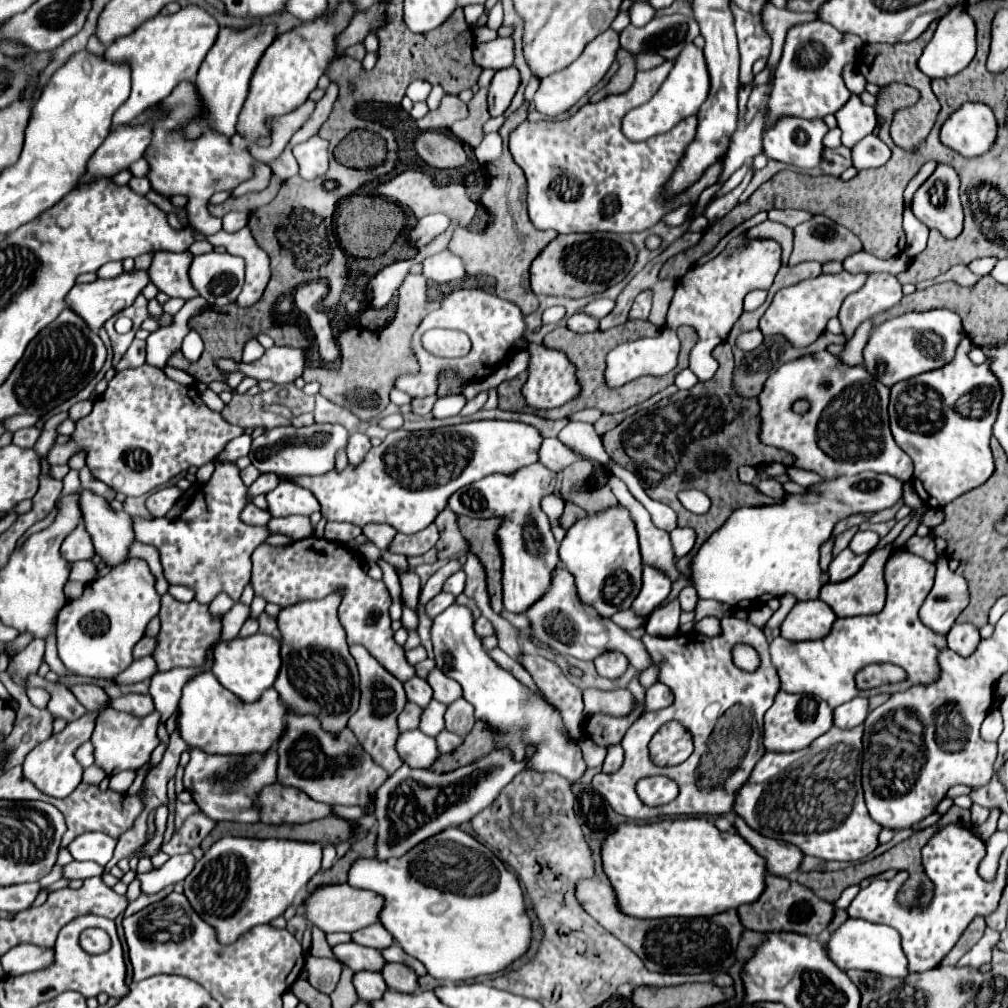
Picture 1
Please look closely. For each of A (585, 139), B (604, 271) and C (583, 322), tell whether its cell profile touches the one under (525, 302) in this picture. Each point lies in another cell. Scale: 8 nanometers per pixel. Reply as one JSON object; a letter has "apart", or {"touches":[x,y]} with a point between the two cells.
{"A":{"touches":[526,182]},"B":{"touches":[532,263]},"C":"apart"}

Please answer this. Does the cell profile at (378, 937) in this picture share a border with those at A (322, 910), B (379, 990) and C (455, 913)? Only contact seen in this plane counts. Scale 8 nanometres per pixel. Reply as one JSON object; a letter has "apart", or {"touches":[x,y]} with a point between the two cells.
{"A":{"touches":[366,926]},"B":"apart","C":{"touches":[388,931]}}

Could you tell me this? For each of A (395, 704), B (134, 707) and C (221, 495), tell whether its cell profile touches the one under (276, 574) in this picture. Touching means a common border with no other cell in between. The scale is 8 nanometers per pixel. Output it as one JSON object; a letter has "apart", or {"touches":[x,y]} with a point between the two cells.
{"A":{"touches":[377,661]},"B":"apart","C":{"touches":[251,559]}}

